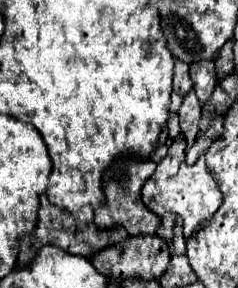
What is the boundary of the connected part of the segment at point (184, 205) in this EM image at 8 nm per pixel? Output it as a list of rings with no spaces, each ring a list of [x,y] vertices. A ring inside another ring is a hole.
[[[178,134],[174,138],[172,146],[168,148],[168,154],[158,162],[158,168],[152,174],[152,178],[148,178],[148,182],[144,184],[142,202],[148,210],[152,210],[154,214],[160,216],[158,236],[162,236],[164,240],[170,240],[176,216],[180,216],[184,220],[184,236],[190,238],[194,234],[194,230],[204,220],[212,218],[212,214],[220,208],[222,194],[220,194],[218,184],[214,182],[214,178],[210,176],[210,172],[206,168],[204,156],[200,156],[194,166],[186,164],[186,140],[182,134]]]

